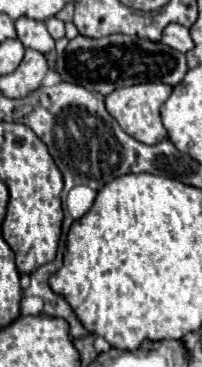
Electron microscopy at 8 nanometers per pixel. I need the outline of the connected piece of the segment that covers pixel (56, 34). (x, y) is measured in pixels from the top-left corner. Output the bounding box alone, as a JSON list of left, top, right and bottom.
[46,18,64,40]

